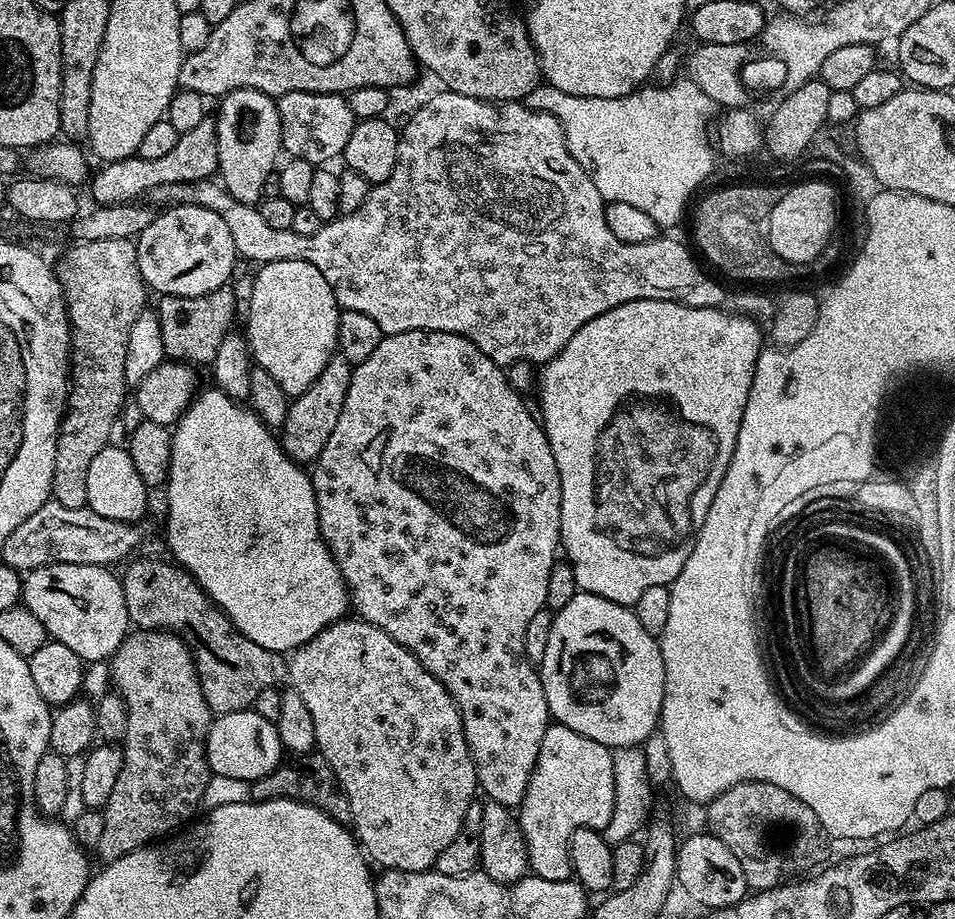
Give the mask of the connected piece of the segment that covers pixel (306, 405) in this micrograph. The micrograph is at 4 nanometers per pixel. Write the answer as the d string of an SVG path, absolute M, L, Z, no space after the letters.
M334 354L326 362L322 374L314 378L314 382L301 396L295 397L288 405L283 427L279 429L278 439L284 452L297 464L304 466L320 457L320 451L326 446L330 434L334 434L334 422L338 422L338 414L342 414L342 402L346 402L346 390L350 390L350 378L353 365L345 356Z

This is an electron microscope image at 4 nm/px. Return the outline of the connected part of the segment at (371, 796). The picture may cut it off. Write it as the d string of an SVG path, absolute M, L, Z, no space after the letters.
M359 618L335 620L333 624L326 626L326 630L322 630L317 636L310 638L310 642L306 642L291 653L287 661L287 679L292 680L291 687L310 709L310 718L314 718L316 748L319 755L323 756L326 763L334 770L340 789L350 802L351 827L367 859L372 862L377 860L381 864L379 867L384 870L393 868L407 872L429 871L435 865L438 854L442 854L442 850L446 850L446 846L450 846L450 842L458 838L464 825L466 810L478 796L476 763L472 761L466 734L462 730L460 711L454 698L450 698L446 686L442 686L442 682L438 682L438 678L434 678L434 674L430 674L430 670L426 670L422 662L418 662L418 658L414 658L414 654L406 650L406 646L398 646L398 642L394 642L394 638L386 634L386 630Z

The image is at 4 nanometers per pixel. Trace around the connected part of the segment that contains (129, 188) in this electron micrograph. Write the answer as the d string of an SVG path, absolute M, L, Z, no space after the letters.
M209 118L198 122L194 130L180 133L178 146L157 160L143 160L135 155L125 160L109 160L100 169L95 169L91 177L92 196L97 205L126 204L147 197L158 186L189 184L215 177L218 172L218 142L216 141L216 121Z

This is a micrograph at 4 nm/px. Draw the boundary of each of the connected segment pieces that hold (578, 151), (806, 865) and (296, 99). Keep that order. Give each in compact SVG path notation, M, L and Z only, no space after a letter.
M687 78L676 80L665 88L648 87L641 86L622 98L582 98L542 82L530 90L526 104L533 112L545 112L558 118L570 154L591 172L594 186L598 186L598 194L602 194L604 201L636 200L638 210L646 210L661 229L672 228L683 218L688 196L694 195L696 187L712 172L714 144L709 129L707 132L704 127L714 105L696 83Z
M747 780L709 800L706 811L707 827L712 835L742 862L749 889L779 888L803 877L800 876L803 872L819 869L829 859L830 840L822 822L818 822L818 814L814 814L806 802L794 798L794 794L782 790L782 786Z
M291 92L276 100L280 115L280 142L291 159L305 160L313 166L324 166L335 158L343 157L346 142L357 119L347 99L334 92Z

